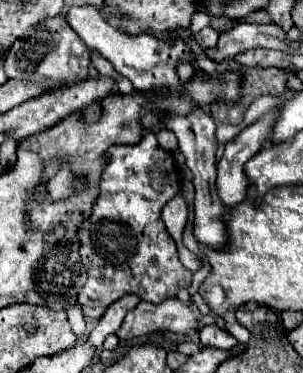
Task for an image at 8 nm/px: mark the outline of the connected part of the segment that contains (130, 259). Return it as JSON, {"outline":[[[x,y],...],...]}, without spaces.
{"outline":[[[145,133],[137,145],[121,145],[109,149],[109,163],[101,175],[99,197],[87,221],[77,231],[81,263],[87,269],[87,283],[79,293],[79,305],[91,319],[99,319],[105,309],[127,293],[135,293],[143,301],[165,301],[145,297],[175,297],[179,289],[191,285],[191,271],[185,269],[177,257],[177,247],[165,229],[161,209],[179,193],[179,171],[175,167],[173,153],[159,147],[155,133]]]}

